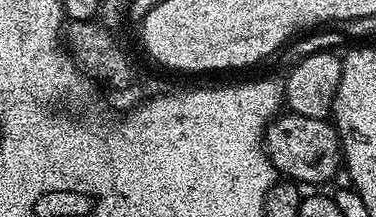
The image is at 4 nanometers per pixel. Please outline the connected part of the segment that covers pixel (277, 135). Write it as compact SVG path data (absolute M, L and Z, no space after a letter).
M291 113L277 114L264 128L264 154L281 176L297 184L324 183L335 180L342 167L342 140L328 119L311 119Z

